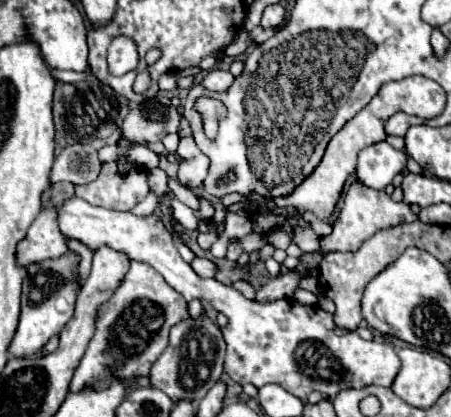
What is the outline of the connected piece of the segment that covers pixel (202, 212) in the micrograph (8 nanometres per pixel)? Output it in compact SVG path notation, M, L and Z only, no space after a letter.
M198 197L198 201L200 201L200 207L194 211L198 221L212 221L212 217L214 217L212 203L208 199L204 199L204 197Z

